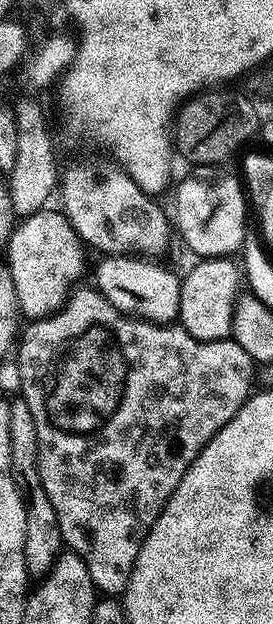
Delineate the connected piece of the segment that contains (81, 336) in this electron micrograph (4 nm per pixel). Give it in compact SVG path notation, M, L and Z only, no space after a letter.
M75 287L71 289L69 296L64 301L63 306L55 313L50 313L48 317L41 317L30 322L31 325L27 330L22 330L21 336L17 341L17 353L19 349L19 381L23 384L21 396L29 403L29 411L33 411L33 423L37 423L37 459L39 460L39 474L41 475L41 483L45 487L45 495L49 495L49 503L53 503L53 511L57 511L57 523L61 527L61 535L63 536L63 544L70 552L77 554L89 571L89 579L93 579L96 590L103 595L121 595L125 591L125 587L129 583L129 575L133 575L133 563L137 563L137 555L141 551L141 543L145 543L145 539L149 535L149 531L153 527L153 523L161 515L161 511L165 507L165 503L173 495L173 491L177 491L177 483L181 483L181 475L185 475L187 468L193 463L193 459L197 459L197 455L207 444L213 439L213 435L217 435L217 431L221 431L221 427L225 427L225 423L229 423L229 419L233 419L233 415L237 415L237 411L247 402L247 398L253 392L251 384L255 381L255 369L257 363L247 354L245 347L241 347L234 339L224 339L221 341L199 341L193 335L189 335L189 331L185 331L182 325L178 323L156 323L153 321L145 321L138 317L128 317L122 313L117 307L113 307L113 303L109 303L103 298L103 294L98 288L81 289Z

